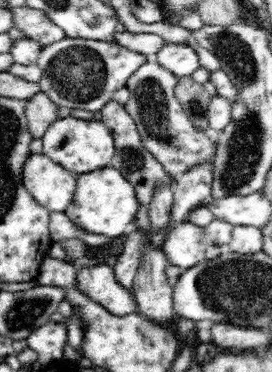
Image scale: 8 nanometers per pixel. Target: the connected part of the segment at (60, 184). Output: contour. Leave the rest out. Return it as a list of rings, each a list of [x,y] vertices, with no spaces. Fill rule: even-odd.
[[[33,153],[24,163],[22,182],[40,206],[49,212],[66,212],[74,201],[77,176],[47,155]]]

